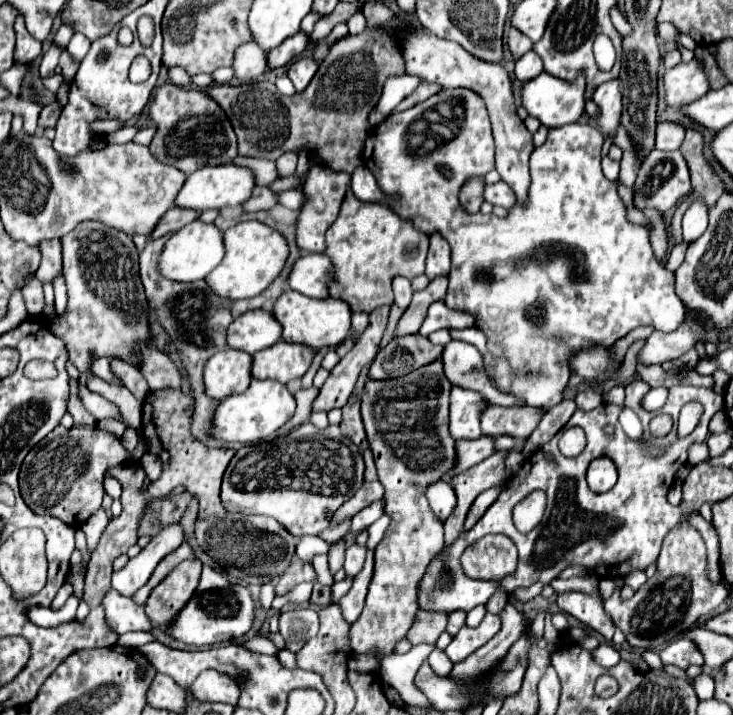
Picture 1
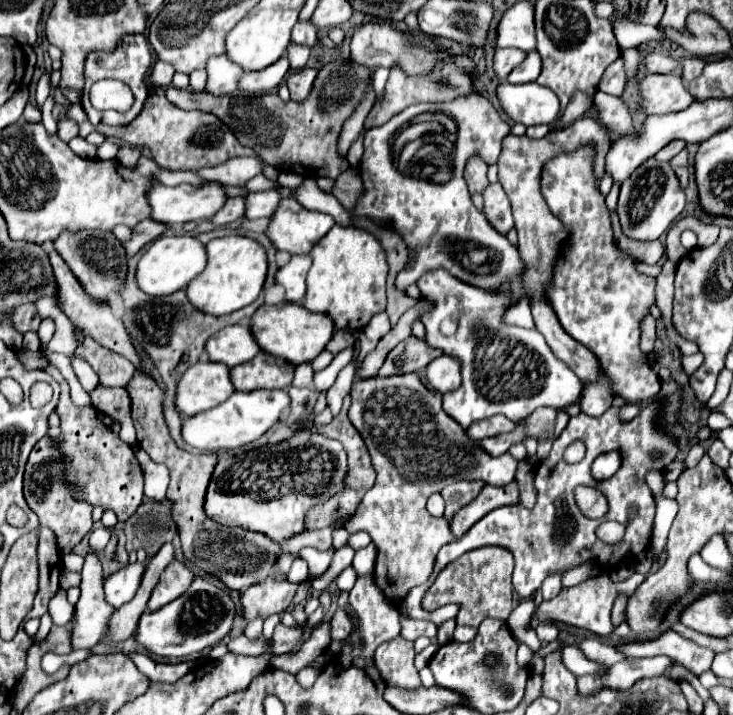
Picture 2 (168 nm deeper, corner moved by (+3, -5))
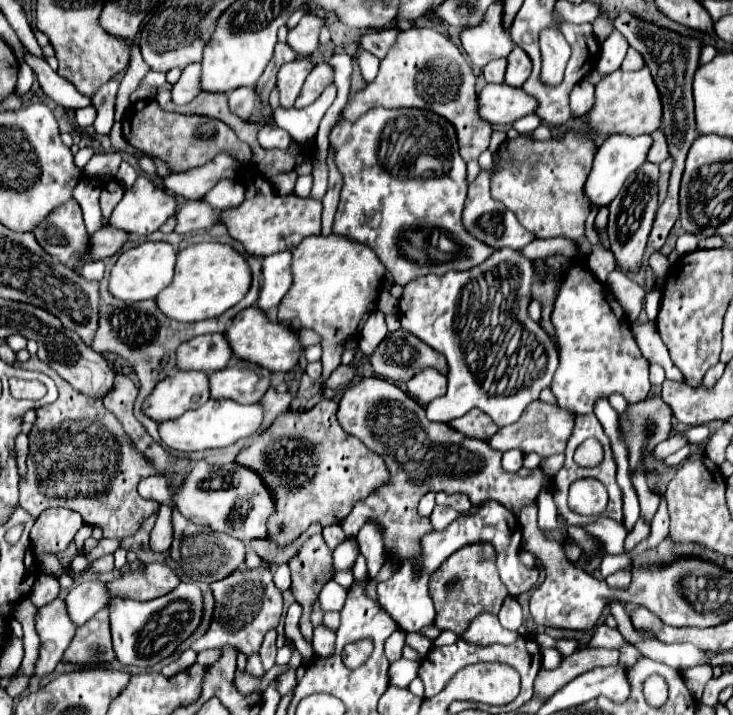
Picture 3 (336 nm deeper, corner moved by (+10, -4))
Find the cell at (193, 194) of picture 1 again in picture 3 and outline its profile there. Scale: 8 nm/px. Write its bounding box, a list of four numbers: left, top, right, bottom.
[110,176,176,236]

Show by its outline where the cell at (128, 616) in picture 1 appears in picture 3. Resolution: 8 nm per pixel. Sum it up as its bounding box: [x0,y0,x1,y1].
[34,598,76,680]

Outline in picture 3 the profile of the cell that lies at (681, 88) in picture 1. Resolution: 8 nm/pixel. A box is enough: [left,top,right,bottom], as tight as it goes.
[586,66,662,136]

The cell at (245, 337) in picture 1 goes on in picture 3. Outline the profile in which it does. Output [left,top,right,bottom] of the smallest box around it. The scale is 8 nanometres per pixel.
[176,334,232,374]

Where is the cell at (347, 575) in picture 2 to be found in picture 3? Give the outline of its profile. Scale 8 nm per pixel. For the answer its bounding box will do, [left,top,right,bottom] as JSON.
[320,580,348,612]

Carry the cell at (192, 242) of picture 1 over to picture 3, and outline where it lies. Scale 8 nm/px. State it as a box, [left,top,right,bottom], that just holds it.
[108,242,178,302]

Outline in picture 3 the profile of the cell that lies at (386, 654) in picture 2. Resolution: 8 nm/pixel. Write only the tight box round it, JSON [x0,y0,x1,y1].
[384,630,406,662]

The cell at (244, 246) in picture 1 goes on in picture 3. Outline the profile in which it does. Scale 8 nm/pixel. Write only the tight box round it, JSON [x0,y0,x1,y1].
[156,242,250,322]

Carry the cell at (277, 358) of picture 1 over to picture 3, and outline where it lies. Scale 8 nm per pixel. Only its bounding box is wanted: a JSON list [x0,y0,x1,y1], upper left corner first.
[210,360,270,404]

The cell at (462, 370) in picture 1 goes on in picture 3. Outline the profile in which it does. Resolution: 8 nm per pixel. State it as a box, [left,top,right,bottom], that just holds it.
[408,368,446,406]

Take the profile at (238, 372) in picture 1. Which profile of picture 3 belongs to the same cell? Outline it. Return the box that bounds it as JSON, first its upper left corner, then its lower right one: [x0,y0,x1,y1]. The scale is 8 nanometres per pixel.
[142,370,208,422]

